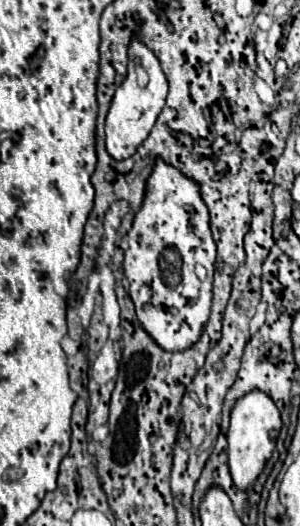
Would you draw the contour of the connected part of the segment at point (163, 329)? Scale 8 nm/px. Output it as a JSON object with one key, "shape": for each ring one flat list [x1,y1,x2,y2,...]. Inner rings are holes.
{"shape":[[157,158,155,168,145,184,143,204,135,214,133,226,127,234,123,270,131,284,128,293,135,304,137,318,161,348,171,352,185,350,199,340,211,311,215,258,217,246,209,228,209,210,199,194,199,184,193,178,187,178,179,168,163,162,163,158]]}

